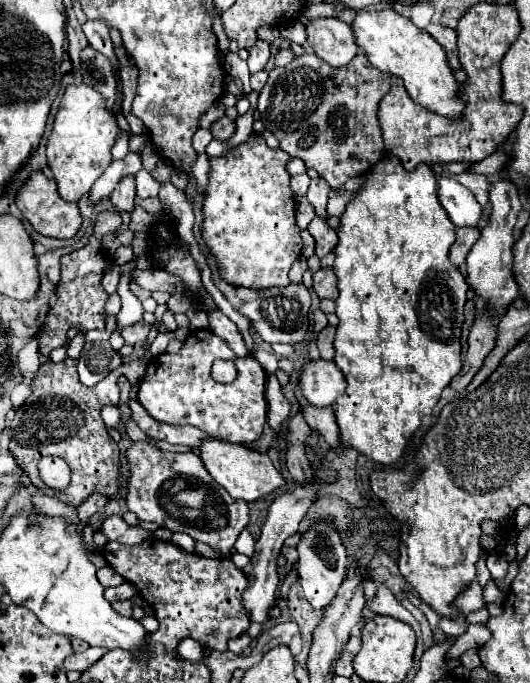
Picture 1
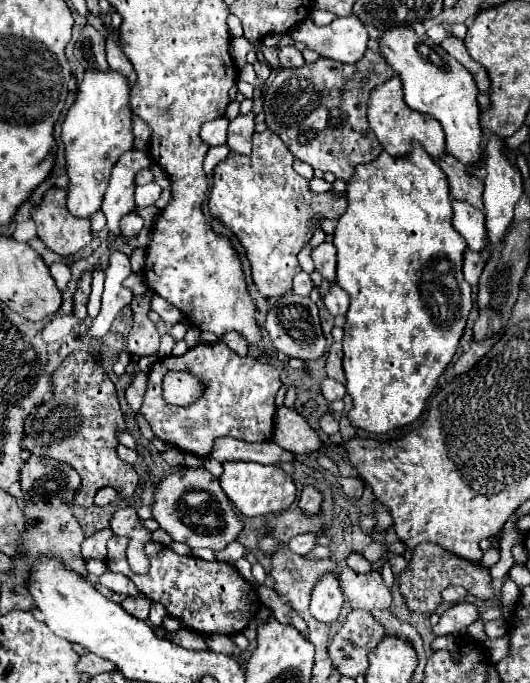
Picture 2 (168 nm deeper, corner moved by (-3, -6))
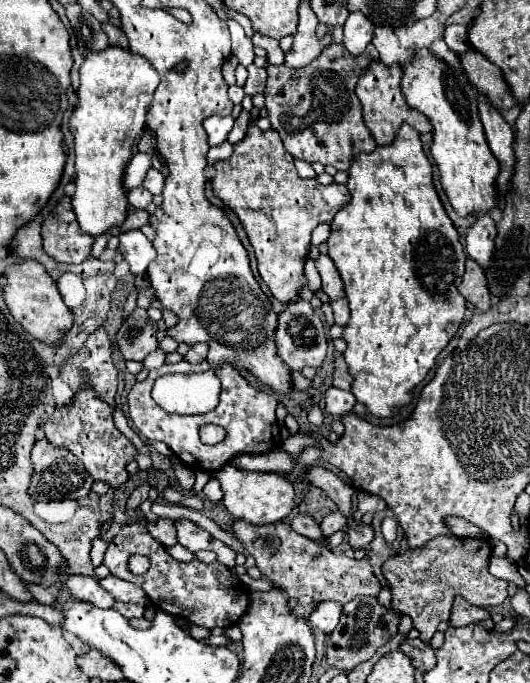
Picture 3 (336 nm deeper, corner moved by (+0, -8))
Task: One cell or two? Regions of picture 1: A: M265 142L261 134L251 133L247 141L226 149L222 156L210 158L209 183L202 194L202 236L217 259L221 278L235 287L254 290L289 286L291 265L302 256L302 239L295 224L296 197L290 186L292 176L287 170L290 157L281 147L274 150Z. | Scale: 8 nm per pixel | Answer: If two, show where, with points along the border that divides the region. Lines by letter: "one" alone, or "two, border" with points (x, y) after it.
A: one

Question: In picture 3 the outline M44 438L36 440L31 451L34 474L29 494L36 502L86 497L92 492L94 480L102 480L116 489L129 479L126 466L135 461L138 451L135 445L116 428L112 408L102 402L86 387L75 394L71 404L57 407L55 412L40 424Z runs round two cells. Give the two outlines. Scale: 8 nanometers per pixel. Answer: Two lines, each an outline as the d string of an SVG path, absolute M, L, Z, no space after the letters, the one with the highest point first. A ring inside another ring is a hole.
M92 387L80 390L71 404L57 407L53 414L45 416L40 427L45 433L44 439L54 446L70 450L94 480L108 482L109 486L116 489L129 479L130 475L125 469L128 462L136 460L137 448L116 428L112 408L99 399Z
M41 438L33 445L31 461L34 466L34 474L29 487L32 500L36 502L68 498L79 500L92 492L94 478L85 471L85 467L82 467L82 462L77 456L74 456L67 448L54 446L49 443L49 440Z

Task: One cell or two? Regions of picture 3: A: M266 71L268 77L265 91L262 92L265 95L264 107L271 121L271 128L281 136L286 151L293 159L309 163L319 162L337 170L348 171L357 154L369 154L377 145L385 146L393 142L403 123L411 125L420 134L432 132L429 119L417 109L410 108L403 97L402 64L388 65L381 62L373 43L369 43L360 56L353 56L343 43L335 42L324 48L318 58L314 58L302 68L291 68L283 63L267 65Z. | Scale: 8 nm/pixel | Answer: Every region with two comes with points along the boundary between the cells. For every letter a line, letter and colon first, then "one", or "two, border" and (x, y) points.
A: two, border (379, 61), (374, 60), (360, 74), (354, 88), (364, 124), (378, 144)

